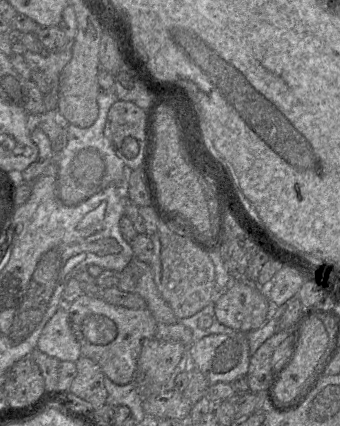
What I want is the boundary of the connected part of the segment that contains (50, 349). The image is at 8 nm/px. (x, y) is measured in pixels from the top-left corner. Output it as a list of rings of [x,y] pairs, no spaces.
[[[65,305],[46,323],[36,348],[59,361],[76,362],[81,357],[80,345],[71,331]]]

